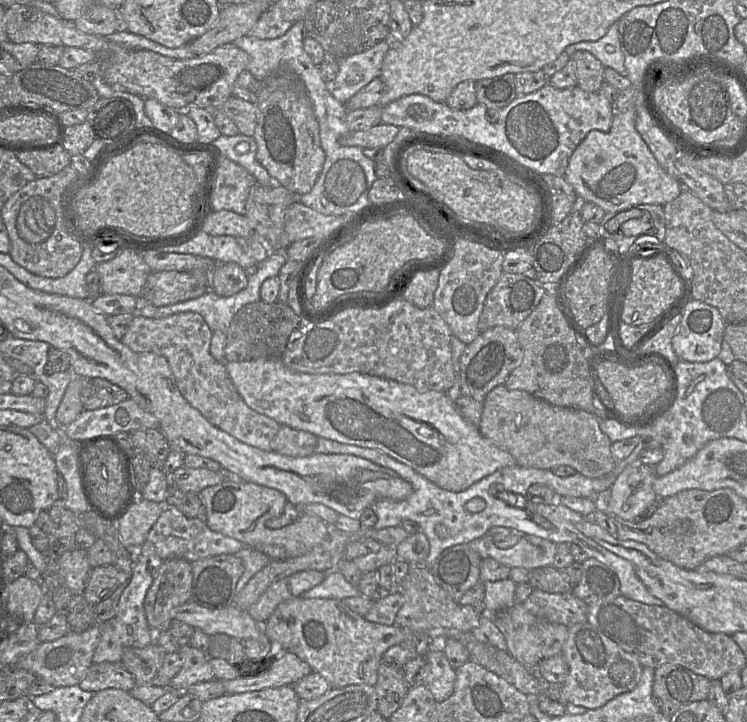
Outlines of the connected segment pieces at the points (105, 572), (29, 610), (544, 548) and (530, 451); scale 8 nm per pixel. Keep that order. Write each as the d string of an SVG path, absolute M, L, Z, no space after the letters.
M112 564L92 568L83 596L91 604L97 605L102 600L109 598L124 582L128 582L127 575Z
M23 575L5 586L4 598L9 608L21 617L23 623L33 622L35 612L45 594L42 584Z
M486 534L468 544L482 559L489 557L510 568L523 567L528 570L551 566L558 546L550 540L530 534L522 535L518 543L508 549L498 548Z
M504 384L485 397L479 430L485 438L509 452L520 467L550 470L567 465L588 478L601 478L610 474L617 463L610 449L612 442L601 431L594 414L554 406L525 391L509 390Z

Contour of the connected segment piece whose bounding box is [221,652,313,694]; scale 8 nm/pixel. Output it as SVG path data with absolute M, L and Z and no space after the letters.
M281 652L275 657L272 664L264 663L265 670L260 675L221 681L226 694L240 694L293 685L313 672L306 662L293 653Z

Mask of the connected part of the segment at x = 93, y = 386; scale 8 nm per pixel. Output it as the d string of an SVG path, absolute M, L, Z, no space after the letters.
M99 377L84 379L81 401L86 410L115 405L128 398L129 395L124 389L108 380Z

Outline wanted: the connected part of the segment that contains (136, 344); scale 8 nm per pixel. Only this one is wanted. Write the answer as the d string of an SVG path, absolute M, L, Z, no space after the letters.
M180 312L165 318L147 318L136 313L121 342L134 352L152 352L166 358L181 394L212 425L245 444L272 451L272 441L281 425L245 403L224 362L216 360L210 353L212 335L206 321L195 312Z

